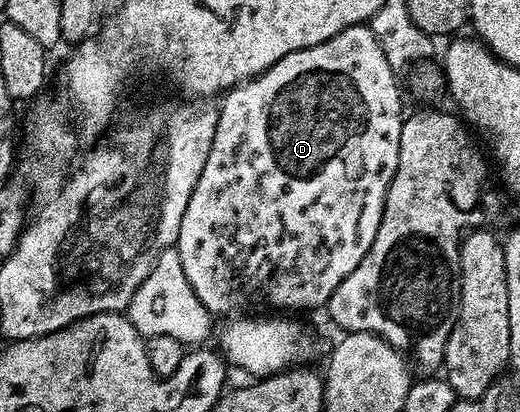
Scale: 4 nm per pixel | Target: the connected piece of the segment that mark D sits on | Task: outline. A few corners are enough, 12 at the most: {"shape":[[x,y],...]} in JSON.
{"shape":[[368,25],[220,99],[175,247],[210,314],[324,307],[379,232]]}

